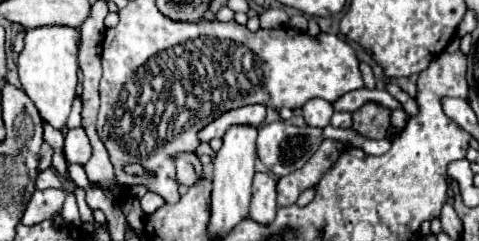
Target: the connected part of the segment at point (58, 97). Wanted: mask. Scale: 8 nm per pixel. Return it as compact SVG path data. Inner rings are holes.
M36 27L28 29L24 37L24 49L18 55L18 77L22 89L36 105L42 121L54 129L66 125L72 101L76 97L78 83L78 45L76 29L72 27Z

